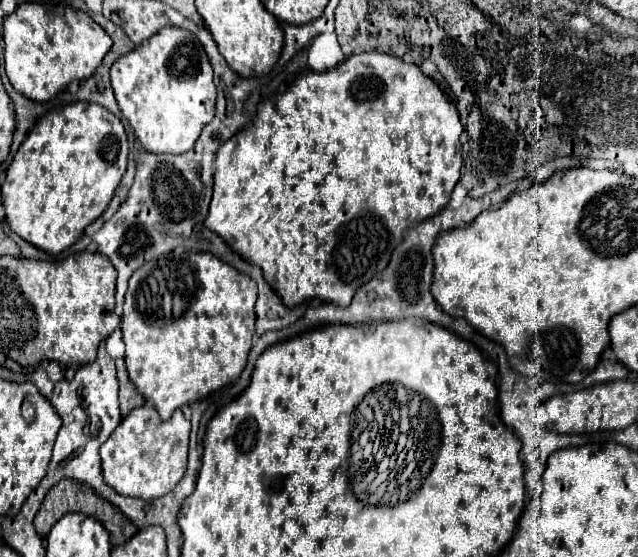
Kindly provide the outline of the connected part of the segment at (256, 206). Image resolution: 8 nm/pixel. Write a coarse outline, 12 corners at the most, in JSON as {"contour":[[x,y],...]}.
{"contour":[[382,52],[216,152],[206,228],[348,306],[460,178],[458,110]]}

